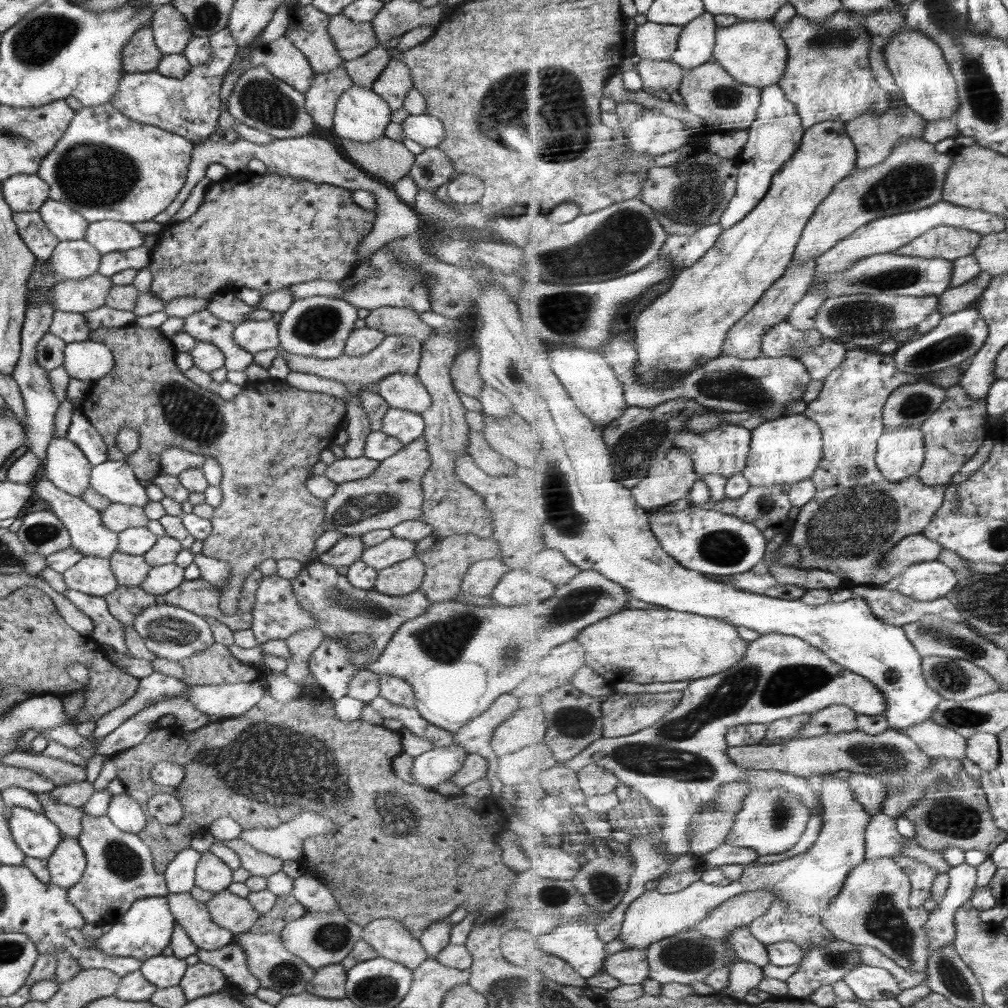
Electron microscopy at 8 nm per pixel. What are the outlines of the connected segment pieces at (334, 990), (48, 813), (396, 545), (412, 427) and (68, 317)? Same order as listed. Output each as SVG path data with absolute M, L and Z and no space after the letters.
M338 964L315 969L314 976L306 983L305 991L326 999L342 999L346 997L345 982L347 970Z
M37 793L37 799L44 809L45 816L56 824L62 834L78 840L80 831L82 831L83 810L80 807L62 804L48 793Z
M390 537L367 548L361 556L361 561L377 571L415 556L416 543L412 540Z
M389 408L382 419L382 432L397 438L403 446L422 436L425 427L420 414Z
M55 310L49 332L66 344L89 339L88 323L82 313Z

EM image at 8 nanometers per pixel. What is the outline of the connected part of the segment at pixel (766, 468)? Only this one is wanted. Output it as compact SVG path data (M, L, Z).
M788 415L766 421L753 430L753 448L748 468L743 472L751 486L794 485L812 478L825 459L825 440L822 425L800 415Z

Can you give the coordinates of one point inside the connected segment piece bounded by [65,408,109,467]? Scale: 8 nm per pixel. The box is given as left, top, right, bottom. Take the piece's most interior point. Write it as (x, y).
(82, 433)

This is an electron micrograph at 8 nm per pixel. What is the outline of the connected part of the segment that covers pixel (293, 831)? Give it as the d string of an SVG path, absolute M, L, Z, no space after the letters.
M302 812L278 828L254 828L240 832L240 840L258 852L280 858L282 861L298 861L304 856L303 844L308 838L330 836L334 824L320 814Z

